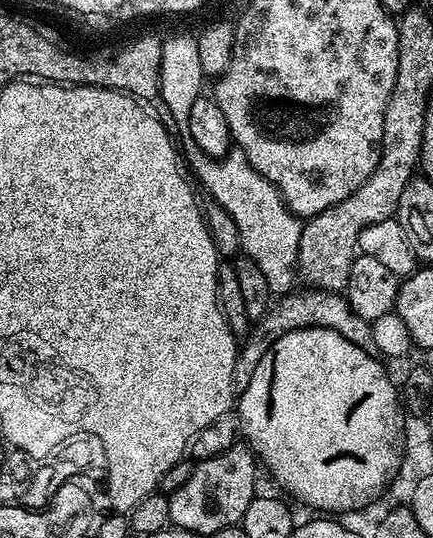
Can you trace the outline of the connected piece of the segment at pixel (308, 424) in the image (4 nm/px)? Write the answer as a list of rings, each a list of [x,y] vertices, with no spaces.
[[[308,327],[307,329],[299,329],[298,331],[292,331],[291,333],[287,333],[283,337],[279,337],[279,341],[275,341],[275,345],[271,345],[271,349],[267,349],[267,353],[263,353],[263,361],[259,361],[259,370],[251,376],[251,381],[247,384],[247,389],[245,391],[240,392],[239,398],[235,403],[235,412],[241,418],[241,429],[240,434],[243,436],[244,442],[248,444],[250,448],[259,456],[260,462],[263,464],[265,462],[265,467],[267,470],[273,474],[273,479],[278,483],[279,486],[282,487],[283,490],[286,491],[284,494],[286,496],[294,495],[292,498],[296,500],[298,503],[305,503],[317,513],[332,513],[334,516],[341,516],[344,511],[358,511],[359,509],[363,509],[367,505],[371,505],[380,495],[385,492],[387,488],[389,488],[389,483],[392,481],[395,476],[399,473],[399,469],[401,468],[401,462],[403,461],[403,453],[405,452],[405,421],[406,416],[403,414],[403,404],[399,398],[399,387],[396,382],[392,383],[389,380],[389,375],[385,372],[386,364],[382,362],[380,358],[374,357],[370,352],[364,351],[363,349],[359,349],[359,345],[355,345],[351,341],[347,341],[347,337],[339,337],[339,333],[335,333],[331,329],[325,329],[323,327]]]

